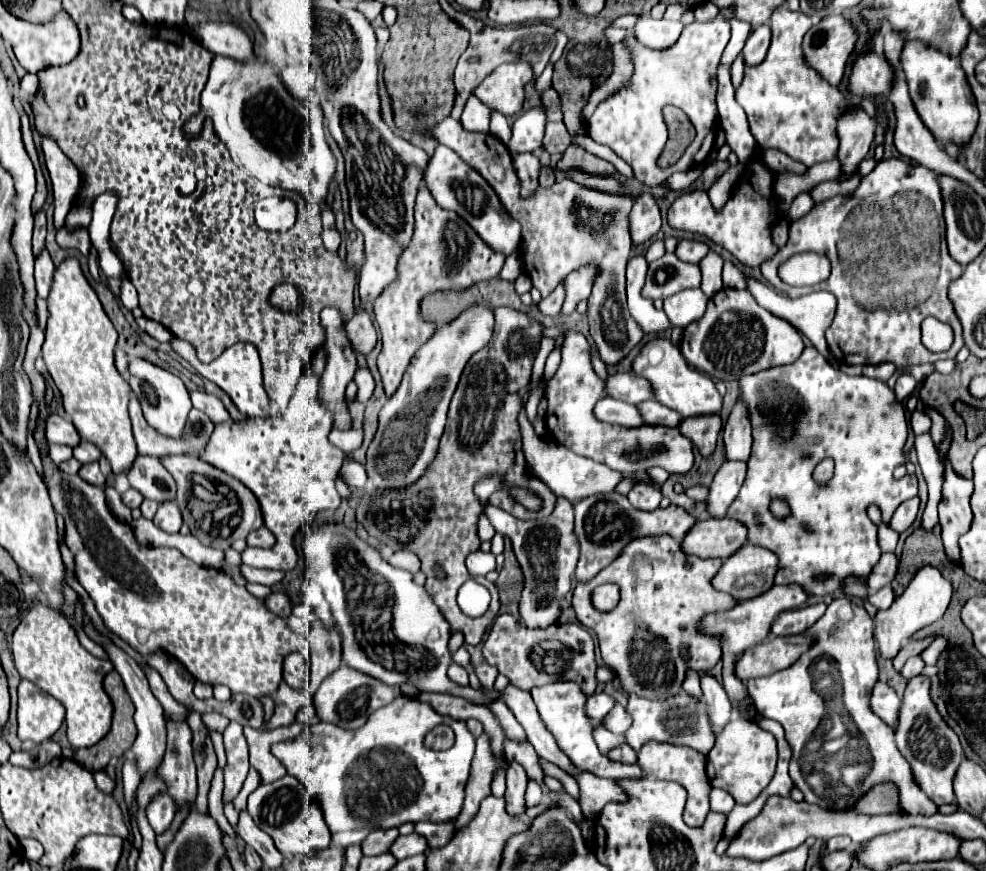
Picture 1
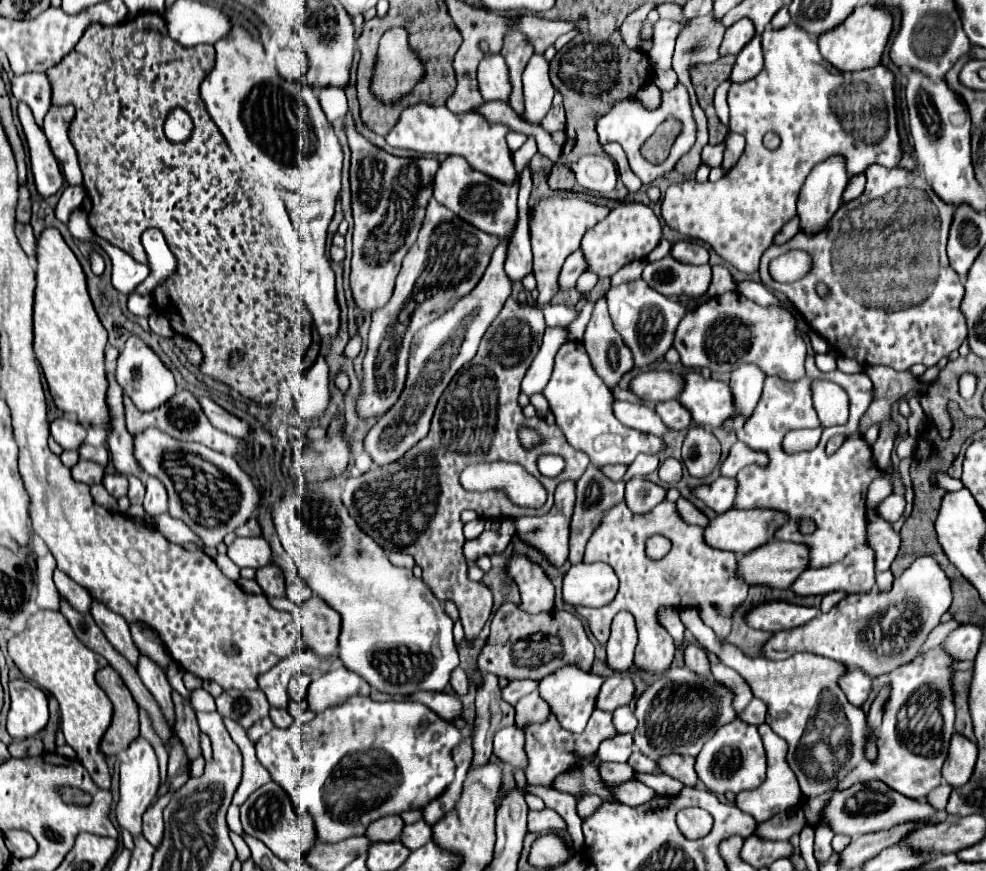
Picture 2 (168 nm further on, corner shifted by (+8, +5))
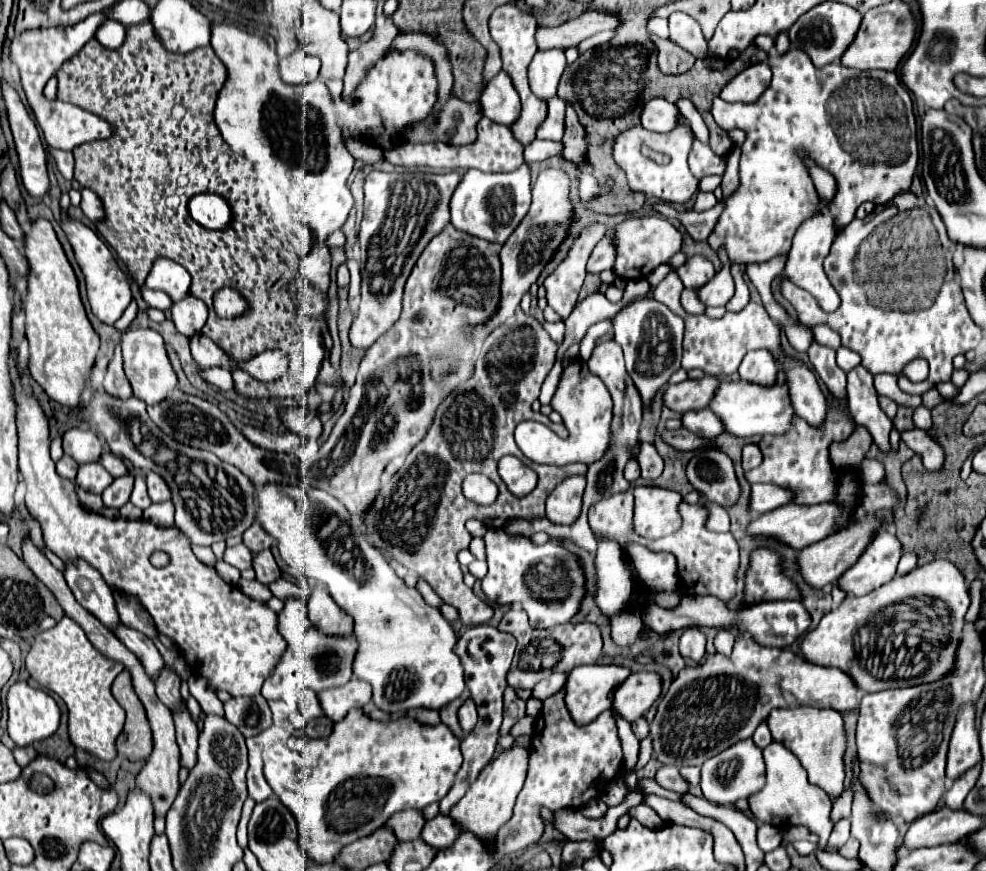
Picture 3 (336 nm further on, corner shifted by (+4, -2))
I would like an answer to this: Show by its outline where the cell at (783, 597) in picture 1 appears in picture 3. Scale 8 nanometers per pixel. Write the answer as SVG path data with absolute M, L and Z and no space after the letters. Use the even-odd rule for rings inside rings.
M880 529L856 565L852 565L840 577L838 585L850 595L870 593L872 589L878 589L880 585L894 579L900 557L902 543L886 529Z

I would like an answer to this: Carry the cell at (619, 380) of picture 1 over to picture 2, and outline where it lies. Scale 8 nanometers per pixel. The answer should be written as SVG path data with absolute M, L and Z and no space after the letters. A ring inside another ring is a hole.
M650 370L632 378L628 390L638 396L646 404L656 404L664 400L672 400L678 396L682 388L682 378L676 372L666 370Z

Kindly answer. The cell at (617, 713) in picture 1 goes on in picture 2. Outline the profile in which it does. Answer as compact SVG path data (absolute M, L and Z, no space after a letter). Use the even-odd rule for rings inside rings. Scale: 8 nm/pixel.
M620 706L612 714L612 724L616 726L618 732L634 732L636 728L636 718L632 714L630 706Z

